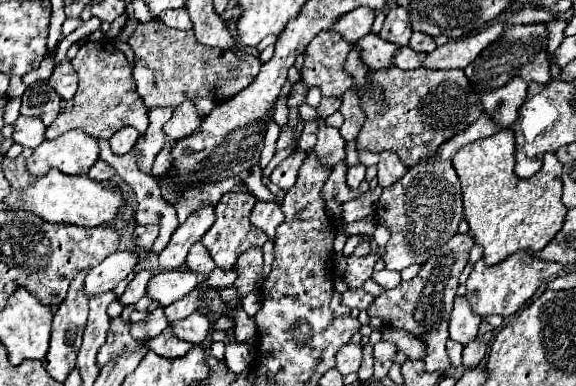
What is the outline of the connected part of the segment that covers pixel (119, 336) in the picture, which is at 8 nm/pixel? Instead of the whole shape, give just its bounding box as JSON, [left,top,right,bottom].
[98,318,138,366]

